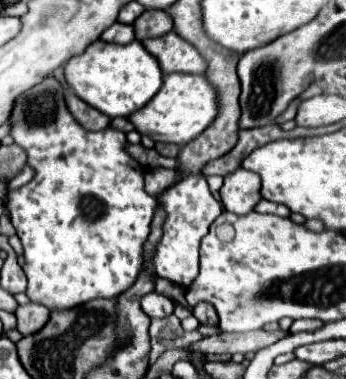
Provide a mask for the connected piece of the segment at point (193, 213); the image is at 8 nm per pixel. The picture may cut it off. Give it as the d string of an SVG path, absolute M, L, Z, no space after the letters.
M201 174L189 176L177 186L165 190L159 196L159 204L163 206L163 210L167 210L167 220L163 224L163 238L155 254L155 270L157 276L187 288L199 274L199 242L207 234L211 222L223 212L223 208L209 192L205 176Z

